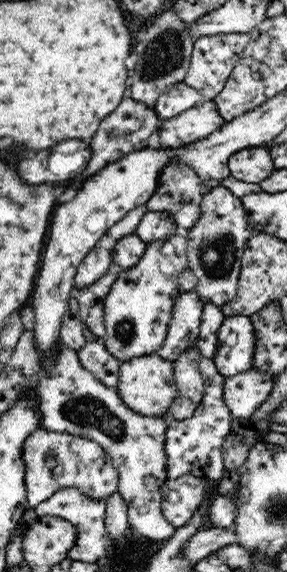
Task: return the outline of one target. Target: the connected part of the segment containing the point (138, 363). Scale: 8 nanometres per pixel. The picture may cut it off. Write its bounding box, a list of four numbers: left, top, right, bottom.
[116,353,178,417]

